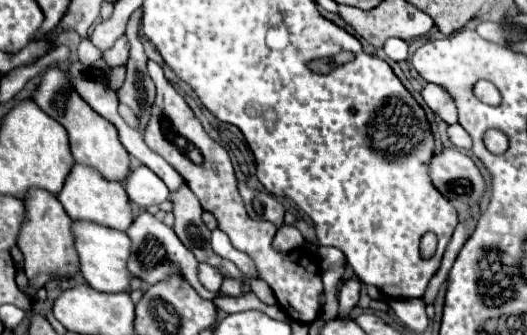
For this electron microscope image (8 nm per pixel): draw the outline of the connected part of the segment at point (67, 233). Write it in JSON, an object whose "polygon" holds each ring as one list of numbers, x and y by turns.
{"polygon":[[35,189,31,191,31,195,27,195,25,203,27,203,27,223,19,233,17,245,23,251,23,257,25,257,23,271,31,283,31,287,25,293,29,293,31,299,35,300,39,287,51,281,51,277,69,279,79,273,79,255,73,239,73,221,65,213,63,205,55,195]]}

